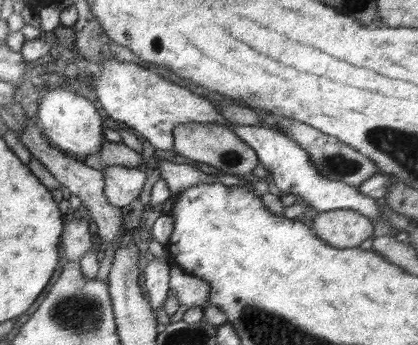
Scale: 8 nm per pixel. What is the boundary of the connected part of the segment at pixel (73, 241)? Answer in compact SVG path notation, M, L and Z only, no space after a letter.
M73 217L67 219L62 237L63 251L65 251L65 257L68 261L77 263L93 247L93 238L89 231L89 225L87 225L87 221L81 221L80 217L79 221L73 221Z

